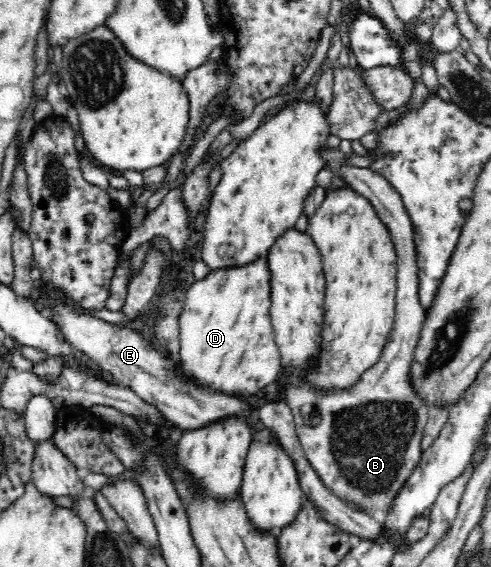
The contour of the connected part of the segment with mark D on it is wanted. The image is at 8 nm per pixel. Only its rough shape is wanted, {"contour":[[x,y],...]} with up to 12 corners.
{"contour":[[268,257],[211,270],[178,314],[182,370],[244,399],[281,373]]}

